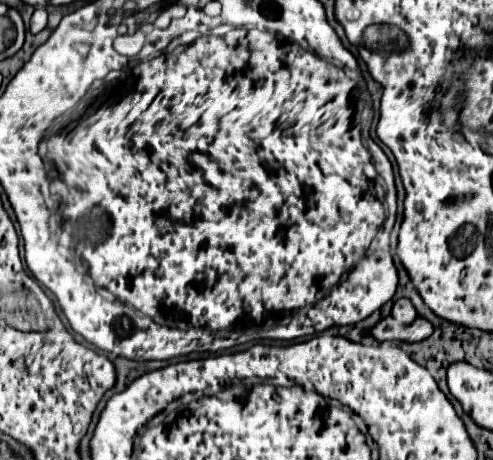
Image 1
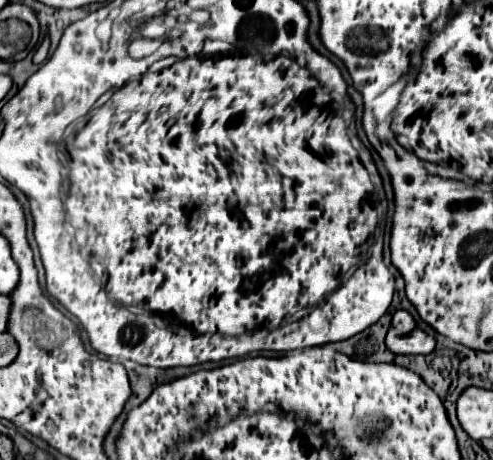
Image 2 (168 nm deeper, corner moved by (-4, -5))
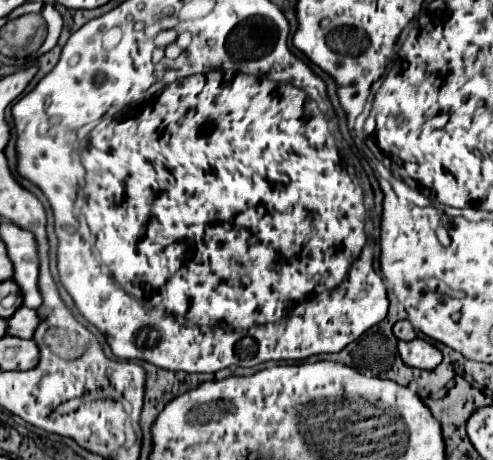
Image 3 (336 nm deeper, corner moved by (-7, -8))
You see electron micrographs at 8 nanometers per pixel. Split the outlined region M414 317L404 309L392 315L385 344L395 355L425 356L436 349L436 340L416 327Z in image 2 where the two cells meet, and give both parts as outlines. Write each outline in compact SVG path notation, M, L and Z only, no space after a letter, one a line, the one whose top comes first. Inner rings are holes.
M398 309L395 311L394 315L392 315L390 325L397 329L400 334L408 334L413 331L416 327L416 321L414 321L414 317L410 315L408 311L404 309Z
M390 327L386 334L385 344L395 355L425 356L436 349L434 337L418 327L408 334L400 334Z

